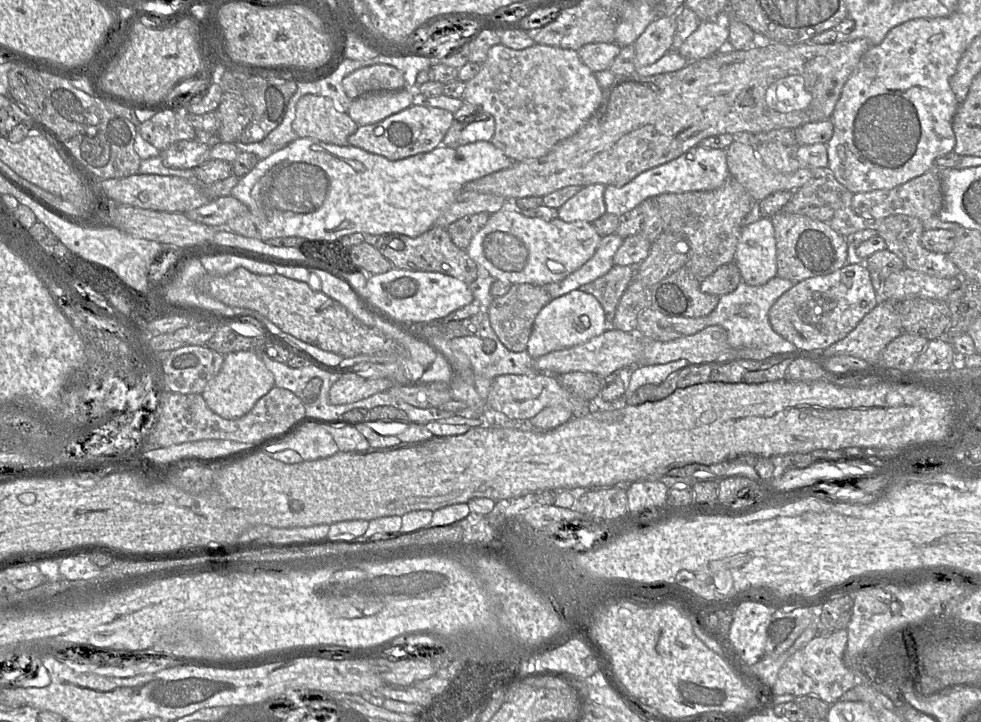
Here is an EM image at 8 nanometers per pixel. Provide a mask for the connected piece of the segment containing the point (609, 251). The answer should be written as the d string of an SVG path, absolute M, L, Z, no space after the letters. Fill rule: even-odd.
M615 233L602 237L596 252L582 267L561 281L540 287L547 291L551 299L555 299L604 276L613 268L613 257L623 241Z

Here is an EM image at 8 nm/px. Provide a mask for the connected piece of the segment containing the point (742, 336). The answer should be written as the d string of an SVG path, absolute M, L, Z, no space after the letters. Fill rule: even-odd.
M779 276L759 286L751 286L741 281L733 292L719 297L716 308L707 315L707 325L722 326L727 331L729 344L733 347L757 348L772 354L783 355L797 351L799 348L775 332L769 321L769 311L772 305L794 284Z

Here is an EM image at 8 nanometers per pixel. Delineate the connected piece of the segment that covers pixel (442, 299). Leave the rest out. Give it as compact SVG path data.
M401 269L368 275L367 299L383 313L404 322L430 322L447 316L474 298L468 284L438 272L412 272Z

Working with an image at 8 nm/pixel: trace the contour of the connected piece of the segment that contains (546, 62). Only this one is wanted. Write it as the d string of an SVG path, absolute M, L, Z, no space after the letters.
M501 43L492 46L477 75L465 84L463 102L478 106L494 118L495 131L490 142L514 162L548 154L558 143L586 124L603 97L603 89L595 73L581 61L576 50L536 43L523 50L514 50Z

